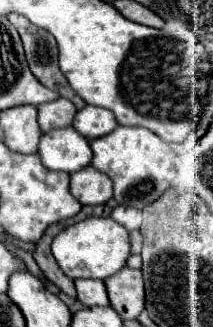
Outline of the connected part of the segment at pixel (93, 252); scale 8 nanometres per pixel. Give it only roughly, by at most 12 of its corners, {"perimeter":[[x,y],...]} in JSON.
{"perimeter":[[90,217],[52,241],[70,279],[108,279],[126,265],[128,231]]}

